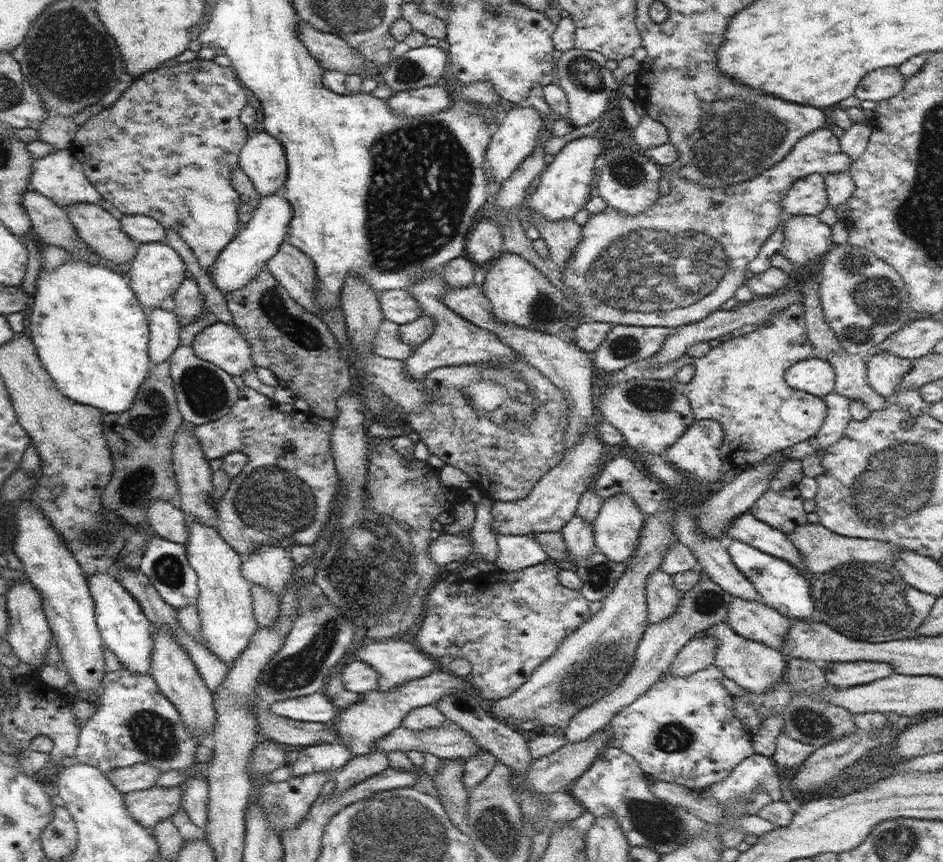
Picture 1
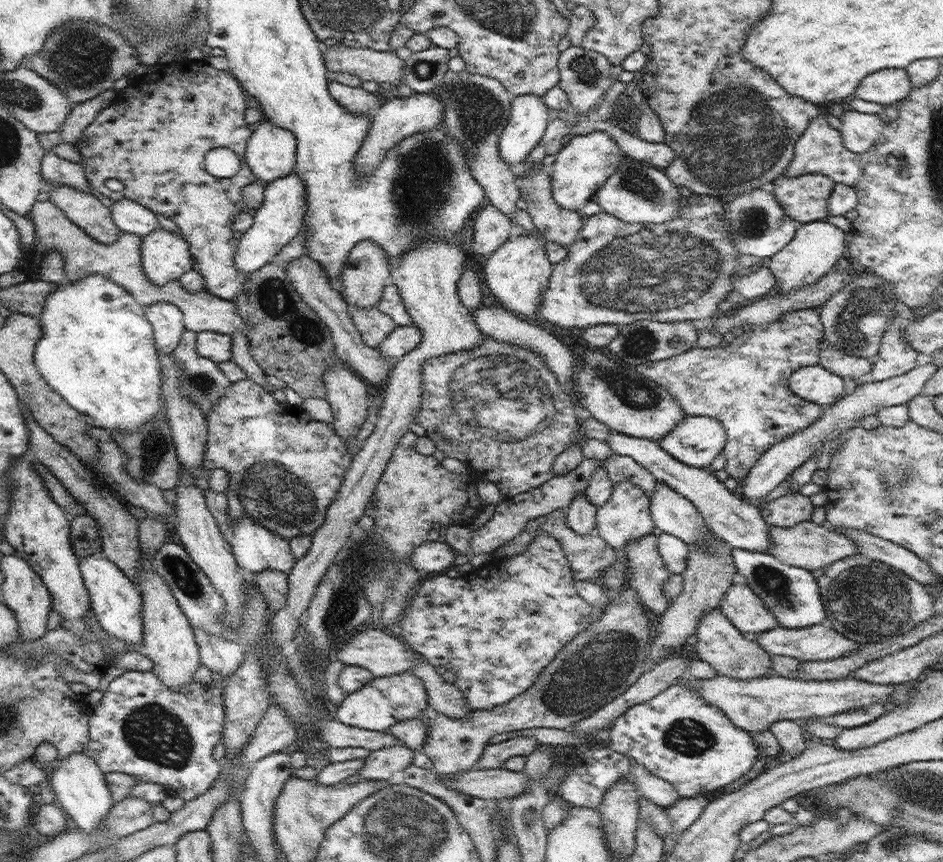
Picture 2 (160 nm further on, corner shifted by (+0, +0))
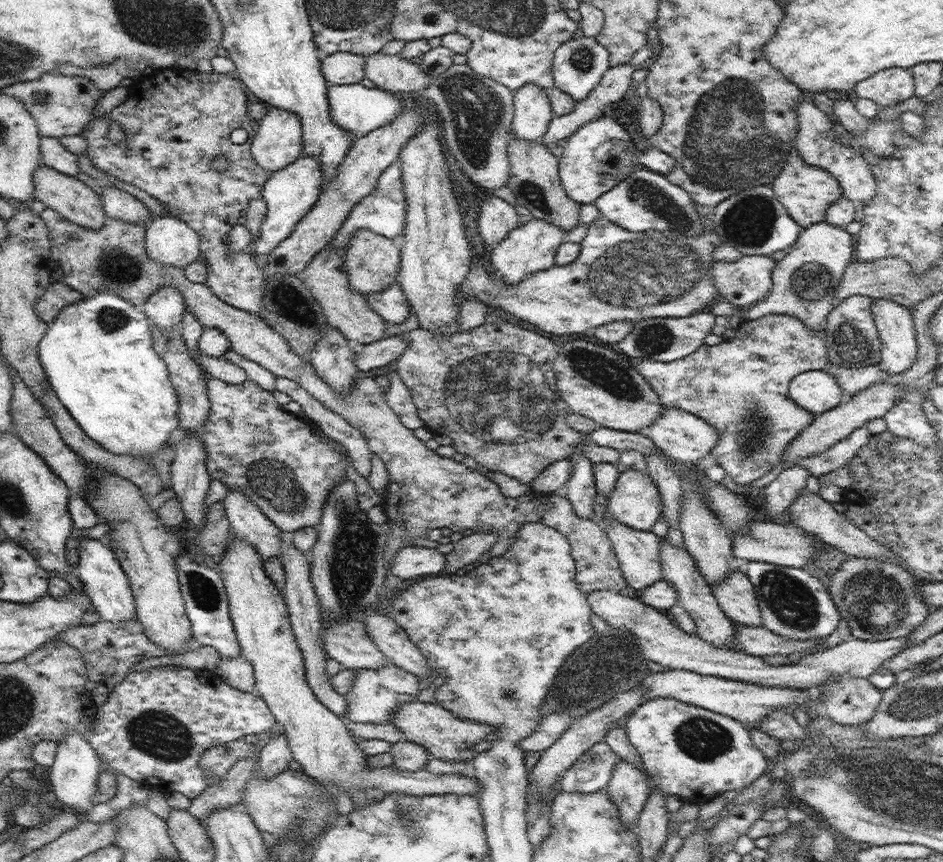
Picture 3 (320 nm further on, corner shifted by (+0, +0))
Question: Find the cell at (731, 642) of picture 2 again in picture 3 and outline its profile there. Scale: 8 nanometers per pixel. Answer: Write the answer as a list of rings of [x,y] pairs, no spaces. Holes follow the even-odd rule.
[[[665,537],[660,538],[660,566],[663,579],[672,585],[672,588],[678,593],[678,604],[685,608],[686,612],[694,620],[697,626],[695,632],[706,642],[710,642],[718,648],[734,649],[735,624],[733,620],[724,614],[718,601],[712,594],[711,586],[702,576],[697,567],[694,557],[686,550],[685,546],[675,547]]]

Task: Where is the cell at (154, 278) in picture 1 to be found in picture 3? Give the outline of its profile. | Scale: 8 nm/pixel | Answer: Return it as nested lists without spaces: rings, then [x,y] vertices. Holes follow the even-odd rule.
[[[156,217],[146,229],[146,254],[163,265],[184,268],[200,256],[198,235],[180,218]]]

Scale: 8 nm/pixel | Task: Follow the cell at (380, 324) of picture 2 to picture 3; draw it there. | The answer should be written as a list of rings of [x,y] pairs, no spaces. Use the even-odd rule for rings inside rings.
[[[325,247],[318,255],[314,256],[300,275],[306,288],[320,303],[327,324],[338,329],[348,340],[358,340],[367,345],[382,339],[388,324],[382,319],[382,316],[370,308],[367,297],[352,288],[345,265],[346,250],[347,248]]]

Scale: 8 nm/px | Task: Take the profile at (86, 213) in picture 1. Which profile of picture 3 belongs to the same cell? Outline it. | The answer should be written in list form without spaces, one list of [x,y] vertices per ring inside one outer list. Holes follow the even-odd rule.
[[[40,166],[34,171],[34,199],[53,209],[58,215],[72,223],[82,225],[92,230],[98,230],[105,225],[107,219],[102,207],[102,198],[76,177],[70,177],[46,166]]]

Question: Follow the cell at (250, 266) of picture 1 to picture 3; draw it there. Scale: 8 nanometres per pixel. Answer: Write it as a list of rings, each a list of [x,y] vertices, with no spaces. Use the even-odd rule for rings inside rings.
[[[302,155],[292,164],[273,173],[273,176],[264,184],[261,193],[268,211],[264,217],[258,239],[250,244],[250,253],[270,254],[275,251],[278,244],[290,237],[294,227],[314,208],[314,204],[321,196],[322,171],[321,164],[315,156]]]

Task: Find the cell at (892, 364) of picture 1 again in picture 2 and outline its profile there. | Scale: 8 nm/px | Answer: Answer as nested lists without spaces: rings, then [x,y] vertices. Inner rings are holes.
[[[894,320],[888,324],[886,332],[882,335],[878,354],[872,360],[872,370],[867,374],[864,382],[880,382],[912,370],[918,364],[918,352],[903,337],[905,328],[900,328]]]

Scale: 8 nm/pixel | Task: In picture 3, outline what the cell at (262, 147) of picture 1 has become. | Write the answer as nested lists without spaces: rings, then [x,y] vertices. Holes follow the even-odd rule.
[[[270,107],[256,124],[251,155],[266,170],[282,170],[304,154],[302,133],[302,123],[295,112]]]

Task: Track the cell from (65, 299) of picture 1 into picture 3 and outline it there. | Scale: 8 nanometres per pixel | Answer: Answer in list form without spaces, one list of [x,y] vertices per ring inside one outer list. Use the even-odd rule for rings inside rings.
[[[101,292],[65,306],[56,321],[48,323],[48,330],[38,343],[46,379],[78,426],[106,451],[140,460],[156,455],[179,423],[179,398],[167,364],[153,349],[151,325],[134,304],[113,292]]]

